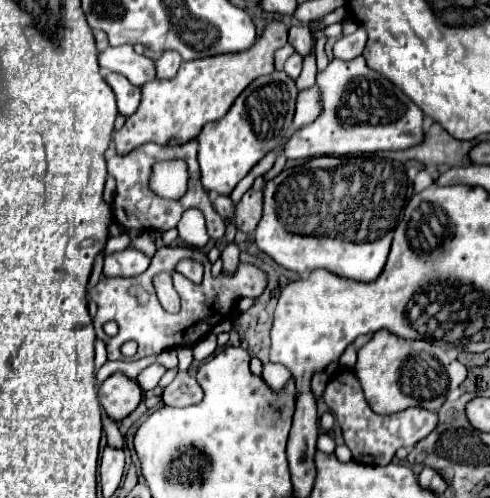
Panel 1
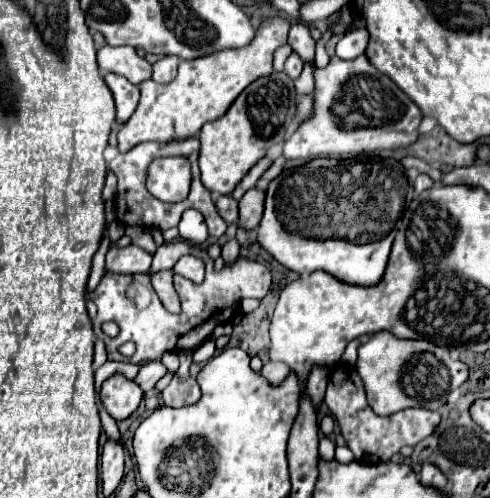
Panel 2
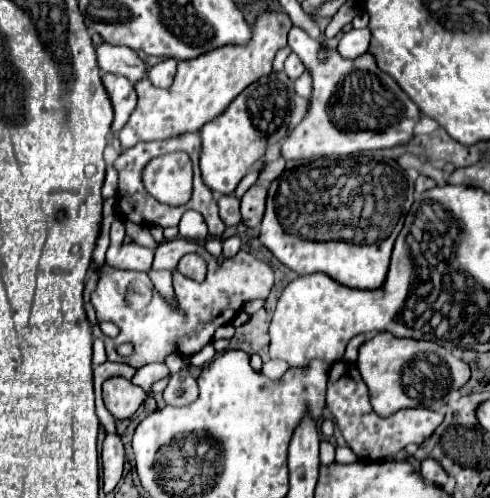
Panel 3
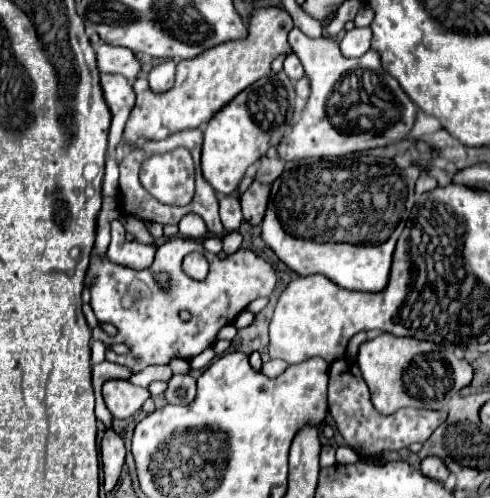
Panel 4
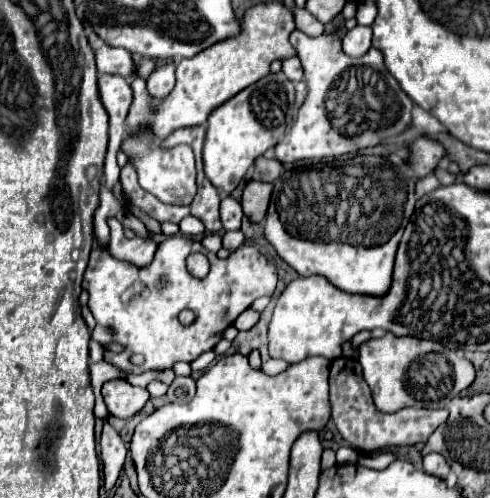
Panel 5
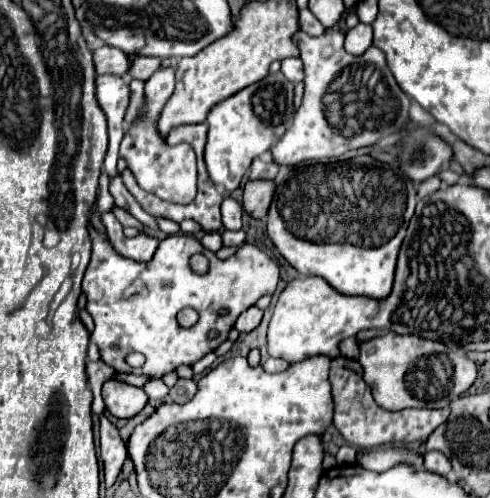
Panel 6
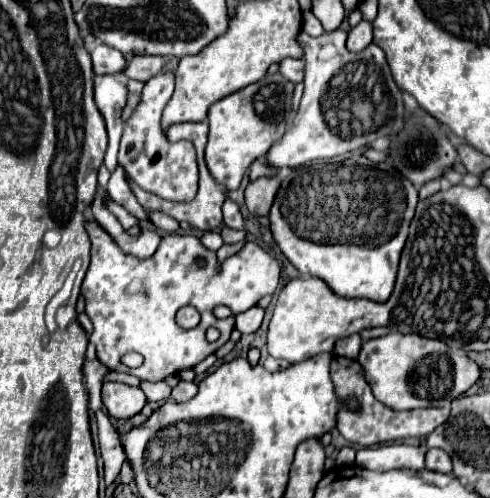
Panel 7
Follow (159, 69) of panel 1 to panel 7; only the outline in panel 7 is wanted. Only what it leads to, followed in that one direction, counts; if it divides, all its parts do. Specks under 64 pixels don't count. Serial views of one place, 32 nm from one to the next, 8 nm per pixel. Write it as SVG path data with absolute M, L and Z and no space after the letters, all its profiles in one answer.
M160 72L154 78L150 78L142 90L140 102L134 110L134 114L124 122L124 134L122 134L122 142L120 142L120 152L118 152L118 164L124 168L124 174L128 174L128 178L138 184L142 190L158 194L166 200L174 200L174 202L190 202L196 196L198 190L198 164L196 164L196 150L194 144L188 140L180 140L180 142L170 142L162 130L162 110L168 104L170 96L174 92L174 74L172 72Z

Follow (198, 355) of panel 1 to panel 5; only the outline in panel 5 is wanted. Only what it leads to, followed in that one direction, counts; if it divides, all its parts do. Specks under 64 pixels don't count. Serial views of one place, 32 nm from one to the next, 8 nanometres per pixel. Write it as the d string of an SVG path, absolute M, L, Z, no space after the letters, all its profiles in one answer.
M212 350L204 352L198 360L194 360L194 362L192 362L192 370L194 370L194 372L204 372L204 370L214 362L214 358L216 358L216 354L214 354Z

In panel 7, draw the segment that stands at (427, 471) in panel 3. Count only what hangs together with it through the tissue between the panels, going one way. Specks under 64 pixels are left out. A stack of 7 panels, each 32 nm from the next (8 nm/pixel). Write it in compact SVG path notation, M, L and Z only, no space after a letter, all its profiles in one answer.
M432 448L426 454L426 468L434 470L434 472L450 474L452 472L452 458L448 458L448 452L444 452L440 448Z

